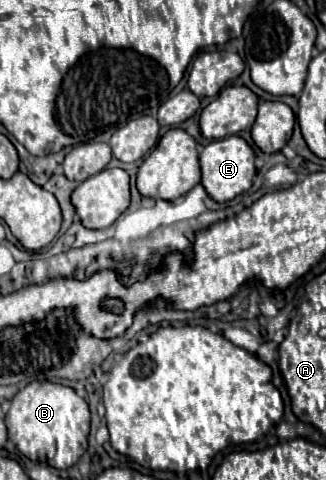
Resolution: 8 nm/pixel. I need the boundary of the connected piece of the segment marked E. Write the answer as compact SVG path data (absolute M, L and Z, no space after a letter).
M235 134L209 142L203 148L203 152L199 154L199 162L201 162L201 174L203 174L201 184L205 186L207 194L217 202L227 202L243 192L247 192L257 174L253 148L241 136L235 136Z

